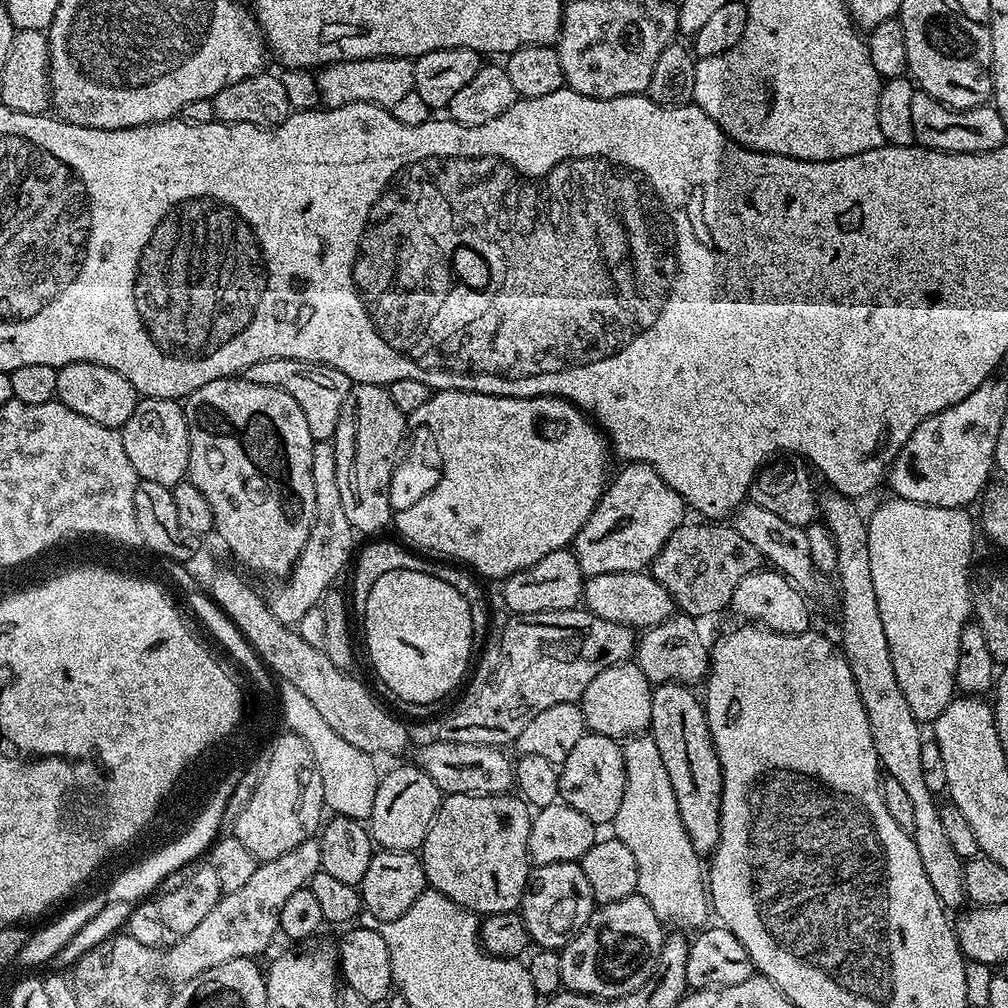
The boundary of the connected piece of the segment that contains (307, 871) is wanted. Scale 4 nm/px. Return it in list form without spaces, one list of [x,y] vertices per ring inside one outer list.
[[[316,838],[294,846],[294,850],[282,854],[282,858],[257,863],[254,875],[239,890],[223,893],[214,910],[210,910],[190,934],[179,937],[177,944],[167,945],[168,953],[162,956],[163,979],[179,986],[206,970],[214,970],[214,966],[222,966],[222,962],[259,957],[259,952],[266,951],[280,932],[280,915],[286,898],[299,888],[311,885],[314,874],[319,871],[320,841]]]

